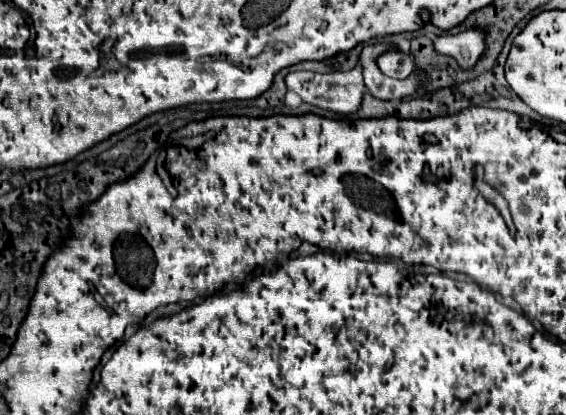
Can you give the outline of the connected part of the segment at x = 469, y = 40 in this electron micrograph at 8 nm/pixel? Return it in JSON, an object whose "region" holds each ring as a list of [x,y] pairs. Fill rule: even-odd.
{"region":[[[468,28],[458,34],[448,34],[448,36],[438,36],[434,40],[434,48],[440,54],[452,56],[458,60],[462,70],[474,68],[478,62],[480,54],[484,52],[484,30],[482,28]]]}

